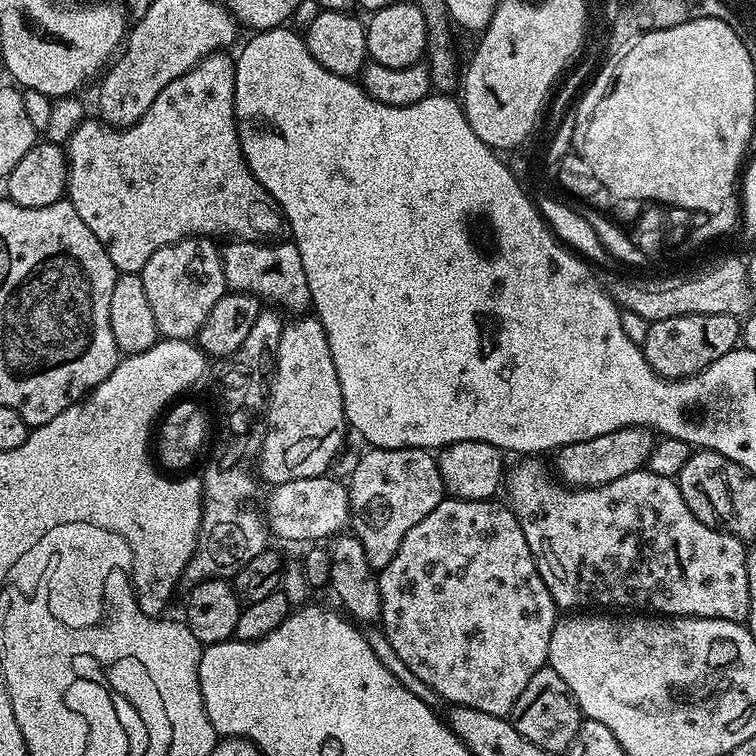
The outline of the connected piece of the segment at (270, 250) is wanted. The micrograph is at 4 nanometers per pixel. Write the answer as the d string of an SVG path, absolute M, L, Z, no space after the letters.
M238 239L225 243L228 245L223 245L220 253L225 285L233 292L250 292L260 297L265 305L275 306L285 313L307 313L312 299L310 286L306 286L306 270L302 270L302 254L298 254L295 244L280 243Z

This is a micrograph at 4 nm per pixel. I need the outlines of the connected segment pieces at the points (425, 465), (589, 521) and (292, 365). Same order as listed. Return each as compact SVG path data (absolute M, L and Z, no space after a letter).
M369 447L365 456L361 455L356 461L356 468L352 471L347 481L348 497L352 507L351 531L360 540L362 549L365 550L369 564L375 570L390 566L390 558L398 554L398 546L402 546L402 538L430 510L438 507L441 500L445 499L446 493L442 474L440 473L439 459L426 448L374 448Z
M543 459L517 460L506 472L507 503L522 526L522 534L526 534L538 574L542 574L557 609L592 610L595 604L601 604L604 610L647 610L661 616L747 621L750 586L745 541L698 522L673 477L641 470L597 488L573 488L557 482L550 472L548 477L540 461Z
M304 314L299 318L293 319L293 322L285 323L280 341L278 342L278 350L276 351L276 370L272 378L272 387L270 389L270 403L266 408L266 431L262 436L260 445L260 454L258 457L258 476L261 481L267 482L269 485L275 486L282 482L290 482L298 478L314 478L315 476L325 475L333 467L337 456L341 455L344 444L344 428L346 432L346 421L344 419L344 403L342 402L342 386L338 386L338 370L334 370L334 358L330 354L330 342L324 333L324 327L321 326L315 315Z

